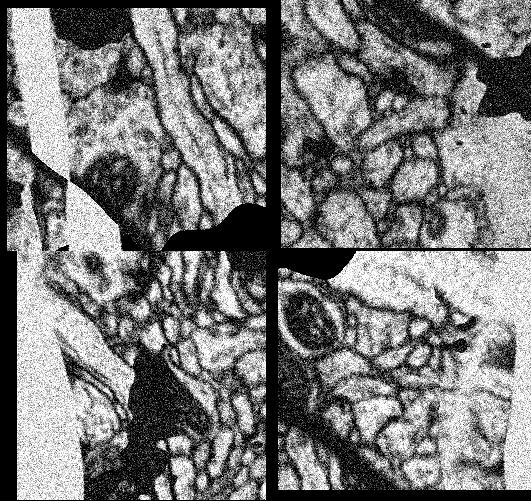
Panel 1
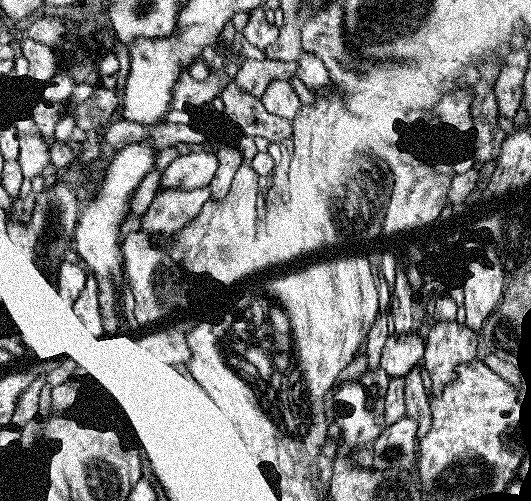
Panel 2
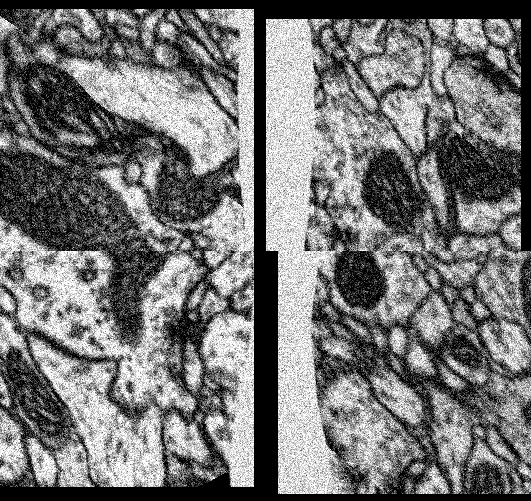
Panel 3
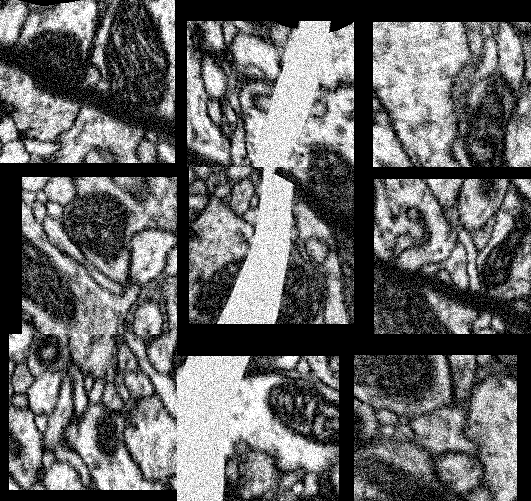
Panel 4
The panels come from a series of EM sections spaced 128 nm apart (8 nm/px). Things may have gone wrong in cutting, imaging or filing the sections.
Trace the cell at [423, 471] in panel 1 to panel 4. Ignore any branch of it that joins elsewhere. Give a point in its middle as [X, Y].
[241, 194]

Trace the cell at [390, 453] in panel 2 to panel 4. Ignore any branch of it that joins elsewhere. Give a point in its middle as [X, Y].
[460, 473]

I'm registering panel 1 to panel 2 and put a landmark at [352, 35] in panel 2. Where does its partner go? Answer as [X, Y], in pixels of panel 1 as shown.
[291, 373]

